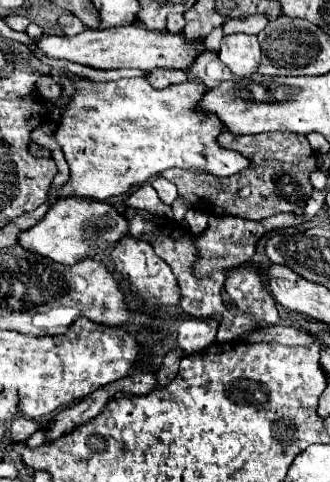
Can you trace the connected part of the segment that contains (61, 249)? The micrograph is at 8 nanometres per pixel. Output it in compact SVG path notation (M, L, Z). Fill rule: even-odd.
M67 197L59 199L35 227L23 231L19 235L19 245L57 263L73 265L93 257L95 249L97 252L104 251L125 235L129 235L129 219L122 212L117 212L114 206L91 199Z

